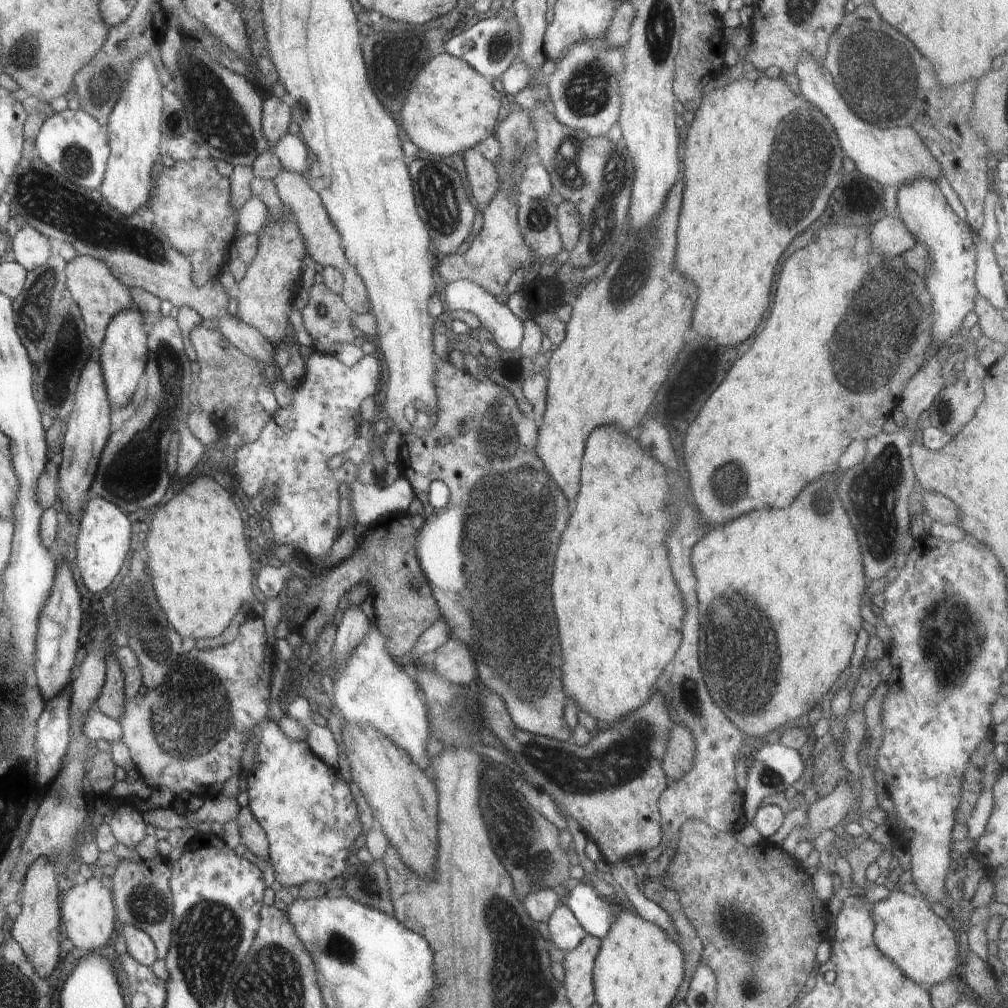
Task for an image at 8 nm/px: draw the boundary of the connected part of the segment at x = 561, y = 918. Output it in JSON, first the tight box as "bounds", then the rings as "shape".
{"bounds":[547,906,586,952],"shape":[[[566,906],[557,907],[547,922],[550,942],[555,948],[566,952],[576,948],[586,934]]]}

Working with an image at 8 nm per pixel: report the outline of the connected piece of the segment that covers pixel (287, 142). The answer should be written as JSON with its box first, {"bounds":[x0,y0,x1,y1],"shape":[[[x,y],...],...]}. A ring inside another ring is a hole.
{"bounds":[272,133,311,174],"shape":[[[288,133],[278,140],[278,144],[272,150],[278,156],[282,167],[290,172],[306,174],[311,168],[308,158],[310,152],[300,136]]]}

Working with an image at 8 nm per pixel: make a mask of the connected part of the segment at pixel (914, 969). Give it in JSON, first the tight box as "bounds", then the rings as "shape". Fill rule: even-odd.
{"bounds":[870,890,959,991],"shape":[[[902,890],[892,892],[885,900],[878,901],[870,912],[874,920],[873,937],[876,948],[890,958],[906,978],[921,985],[927,991],[955,975],[959,966],[958,944],[952,928],[930,907],[920,894],[910,895]]]}

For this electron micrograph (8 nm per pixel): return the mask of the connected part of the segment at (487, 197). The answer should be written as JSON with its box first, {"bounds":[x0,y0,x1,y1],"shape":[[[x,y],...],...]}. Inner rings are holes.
{"bounds":[463,148,500,211],"shape":[[[477,148],[463,152],[463,162],[472,198],[482,211],[498,190],[500,171],[495,162],[487,160]]]}

